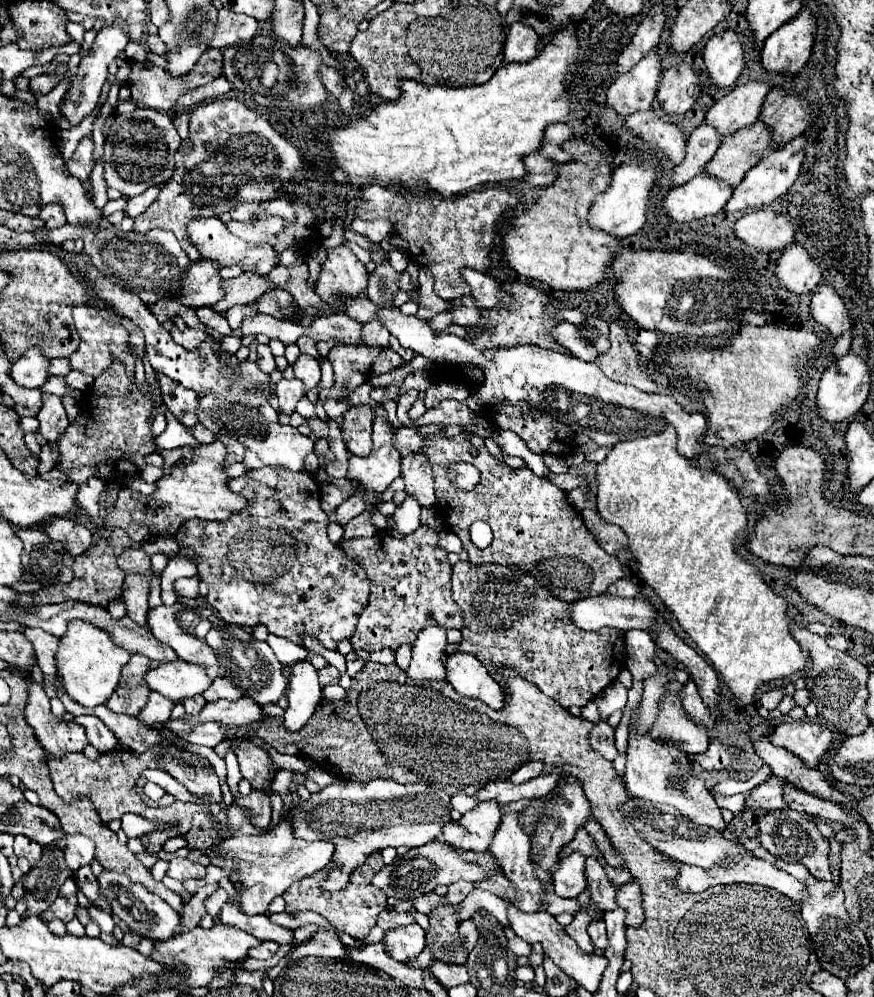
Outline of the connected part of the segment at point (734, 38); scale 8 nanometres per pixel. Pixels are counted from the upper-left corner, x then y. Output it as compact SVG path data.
M728 29L714 35L704 45L702 59L714 87L732 87L742 73L742 43L738 41L738 33Z

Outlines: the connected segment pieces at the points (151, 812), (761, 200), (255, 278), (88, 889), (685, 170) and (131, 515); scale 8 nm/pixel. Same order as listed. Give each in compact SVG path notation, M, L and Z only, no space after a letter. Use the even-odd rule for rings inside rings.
M152 747L146 753L134 753L134 751L110 751L100 755L98 761L90 761L84 753L70 753L62 759L50 759L50 777L54 781L54 789L56 793L64 799L64 801L72 801L78 795L88 795L90 801L94 803L102 823L108 823L112 819L120 819L124 813L136 813L140 817L146 819L156 819L162 823L170 823L174 825L172 831L158 831L158 833L150 833L148 837L142 837L142 843L146 847L146 851L150 853L158 853L164 845L166 839L176 837L176 835L186 835L190 831L190 821L194 817L194 813L206 813L211 819L215 817L210 813L209 809L196 805L196 803L182 803L182 801L174 801L170 807L150 807L144 803L144 799L134 791L136 787L136 779L142 775L144 769L154 767L158 769L158 755L164 751L164 747Z
M796 137L794 141L790 141L786 147L782 149L774 149L770 151L764 159L760 159L742 179L742 183L732 191L732 197L728 199L728 203L724 205L726 213L736 213L736 211L744 211L744 209L752 209L752 207L764 207L770 205L774 199L782 197L792 183L798 177L800 165L804 161L804 145L806 139L804 137Z
M242 273L236 279L224 279L222 287L224 287L224 297L218 303L209 306L218 313L228 311L234 305L246 305L246 303L258 299L260 295L268 293L270 287L276 287L276 285L264 275Z
M84 865L84 867L80 867L76 873L74 873L74 879L76 879L76 883L78 883L78 887L80 887L80 891L88 897L88 899L92 899L92 901L96 901L98 905L100 905L100 909L102 911L106 911L106 913L112 913L112 909L102 901L102 897L98 895L98 883L96 883L96 877L94 877L94 873L92 873L92 869L90 869L90 865Z
M702 123L692 131L692 135L686 141L686 157L680 165L672 169L670 181L674 187L690 181L692 177L700 175L704 171L704 165L714 157L716 149L720 147L722 137L718 137L716 129L710 129L710 125Z
M214 441L210 445L192 447L192 461L182 457L178 461L178 465L172 467L170 473L164 475L156 483L156 491L150 497L136 493L128 487L122 487L118 491L118 499L112 509L106 509L108 493L102 491L98 505L100 505L100 519L104 521L104 527L106 529L120 527L130 535L132 541L142 543L146 539L152 539L152 537L158 537L164 533L174 535L176 529L192 517L202 517L208 521L222 521L230 513L244 509L246 499L242 499L236 493L230 493L230 489L226 489L228 477L222 467L224 457L226 457L226 449L220 441ZM180 509L184 509L184 513Z

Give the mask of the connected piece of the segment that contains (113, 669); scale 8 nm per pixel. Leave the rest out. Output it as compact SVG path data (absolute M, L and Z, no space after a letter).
M70 621L68 631L60 637L54 659L60 683L66 693L84 707L96 707L110 699L110 693L118 685L120 671L130 661L130 655L124 649L118 649L110 641L110 635L102 633L102 629L86 625L84 621Z

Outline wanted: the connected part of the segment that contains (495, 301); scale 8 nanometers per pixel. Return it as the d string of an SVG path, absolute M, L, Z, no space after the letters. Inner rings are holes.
M468 267L462 269L462 279L468 283L470 297L476 301L478 307L492 309L492 307L510 305L510 295L504 289L500 289L498 281L494 281L492 277Z

